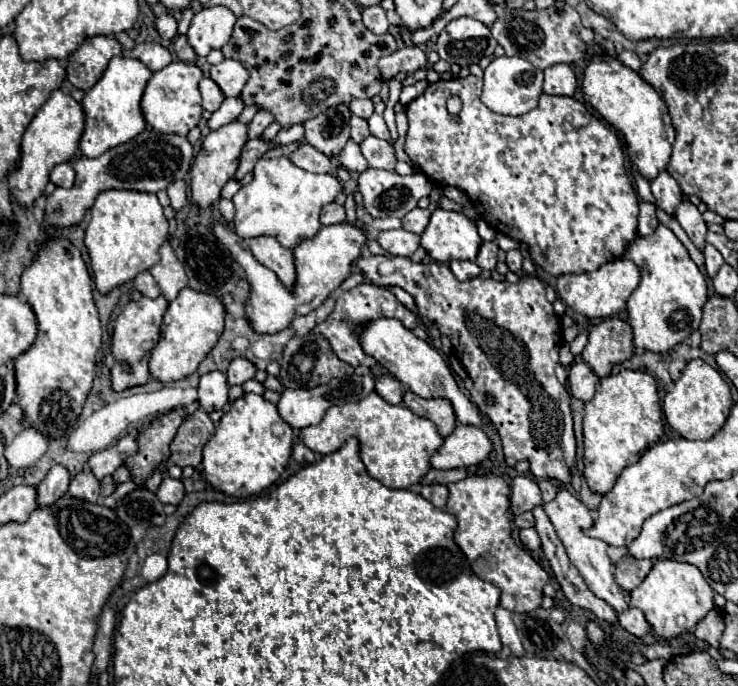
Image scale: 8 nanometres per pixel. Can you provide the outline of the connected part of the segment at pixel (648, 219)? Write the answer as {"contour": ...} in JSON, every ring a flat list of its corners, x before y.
{"contour":[[640,201,640,215,638,215,638,235,650,235,658,227,656,207,652,203]]}

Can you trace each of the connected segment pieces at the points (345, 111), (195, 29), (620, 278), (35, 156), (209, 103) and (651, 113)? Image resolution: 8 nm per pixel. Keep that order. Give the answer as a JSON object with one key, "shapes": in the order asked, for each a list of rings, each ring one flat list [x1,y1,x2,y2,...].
{"shapes":[[[336,105,320,113,318,117,306,121,306,143,324,153,326,157,336,157,350,139,350,117,352,113,348,105]],[[208,7,196,13,190,21,188,43,196,51,196,55,206,57,212,49,222,49,236,23,236,15,224,7]],[[616,259,616,261,604,263,596,271,560,275,556,293,576,313,586,315,590,319,598,319,598,317,606,319,606,317,612,317,612,315,624,311,624,305,626,305,632,289,636,289,638,283,640,283,640,269,636,269,636,265,632,265,632,261,628,261,628,259]],[[56,89,50,99,42,105,42,109,36,113,32,123,28,125,24,139,22,139,22,157,18,163,18,169,10,173,8,183,14,199,26,207,34,203,36,197,42,195,46,183,50,181,50,171,58,163,72,161,84,131,84,109,82,105,62,89]],[[210,77,200,81,200,93,202,93,202,107,206,111,216,111,224,101,224,95,220,93,220,87]],[[594,57,584,71,582,91,586,103,590,103,592,109,620,133,632,167,644,179,652,181,658,173,666,171,674,143,674,127,666,103,638,73,624,67,614,57]]]}

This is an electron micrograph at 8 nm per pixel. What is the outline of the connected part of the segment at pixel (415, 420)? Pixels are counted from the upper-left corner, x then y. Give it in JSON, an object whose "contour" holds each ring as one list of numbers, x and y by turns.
{"contour":[[370,393,360,401,332,405,318,425,298,431,298,439,320,455,334,453,348,437,358,439,360,459,368,475,390,489,408,489,418,483,430,469,430,457,444,443,432,421,416,417,404,405,388,405,378,393]]}

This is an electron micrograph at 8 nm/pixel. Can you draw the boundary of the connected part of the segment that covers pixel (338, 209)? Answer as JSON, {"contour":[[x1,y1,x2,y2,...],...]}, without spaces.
{"contour":[[328,203,328,205,324,205,324,207,322,207,322,215,320,215,322,225,336,225,336,223,344,223,344,219,346,219,344,205]]}

